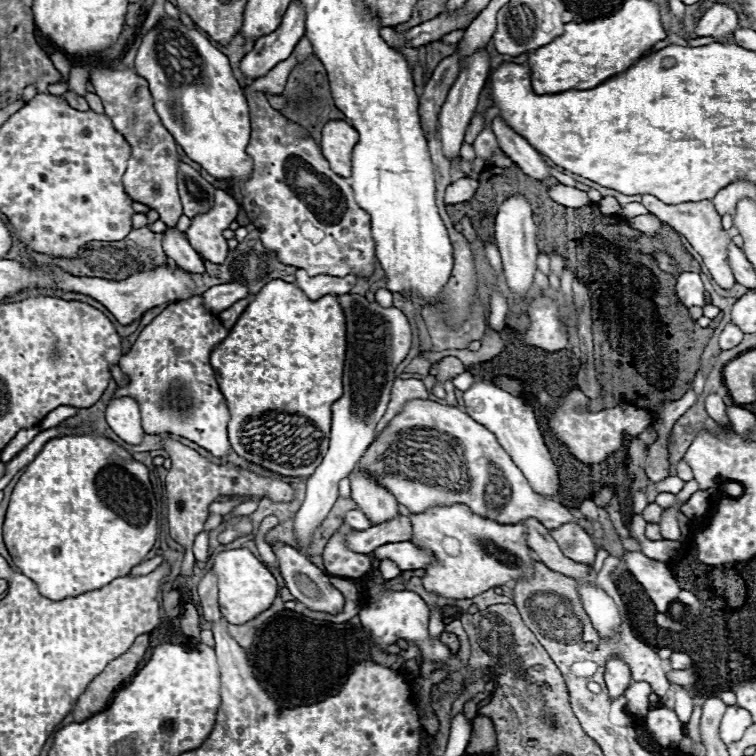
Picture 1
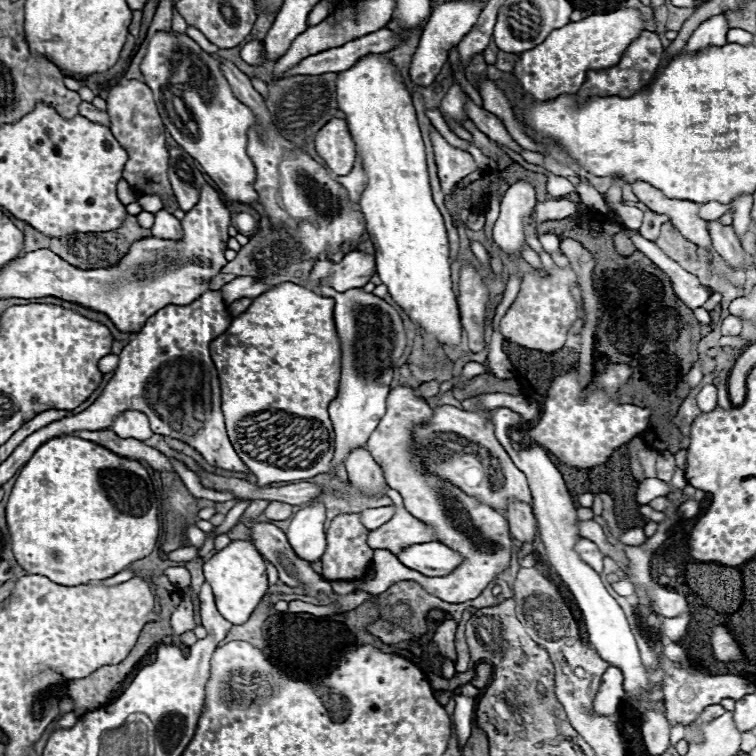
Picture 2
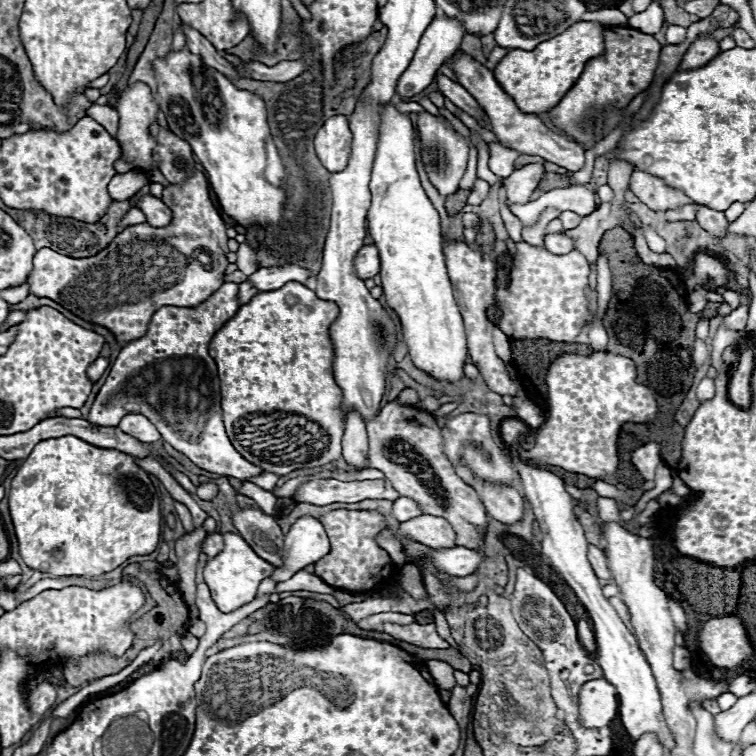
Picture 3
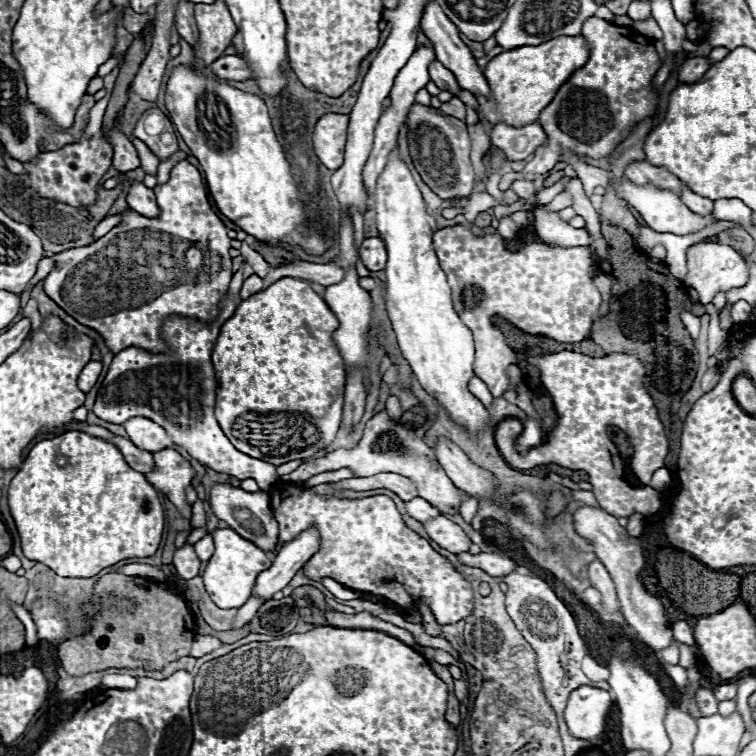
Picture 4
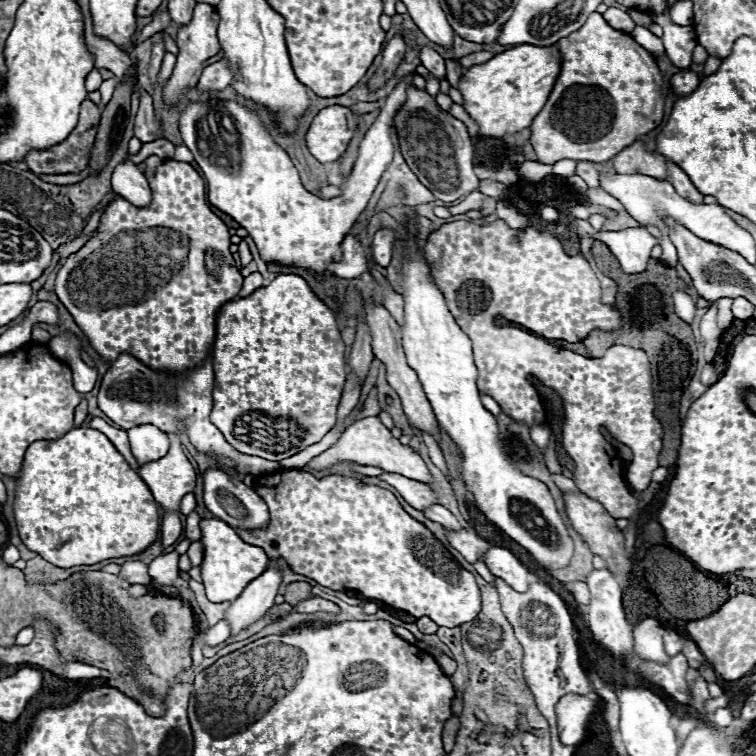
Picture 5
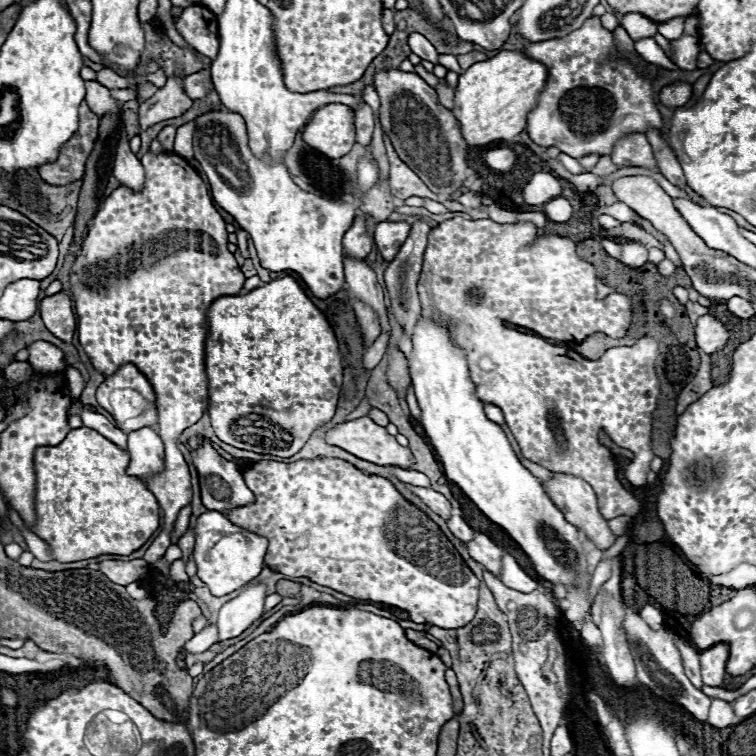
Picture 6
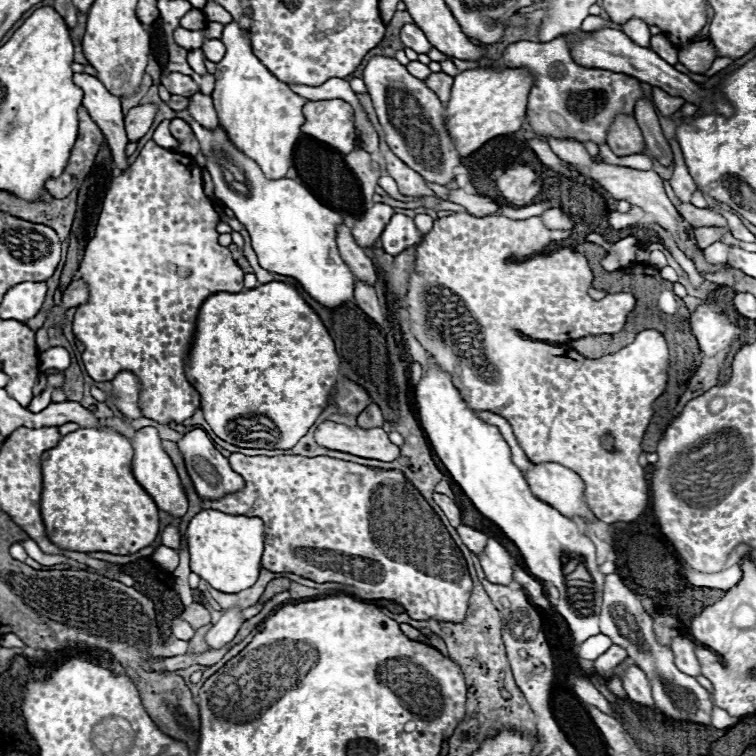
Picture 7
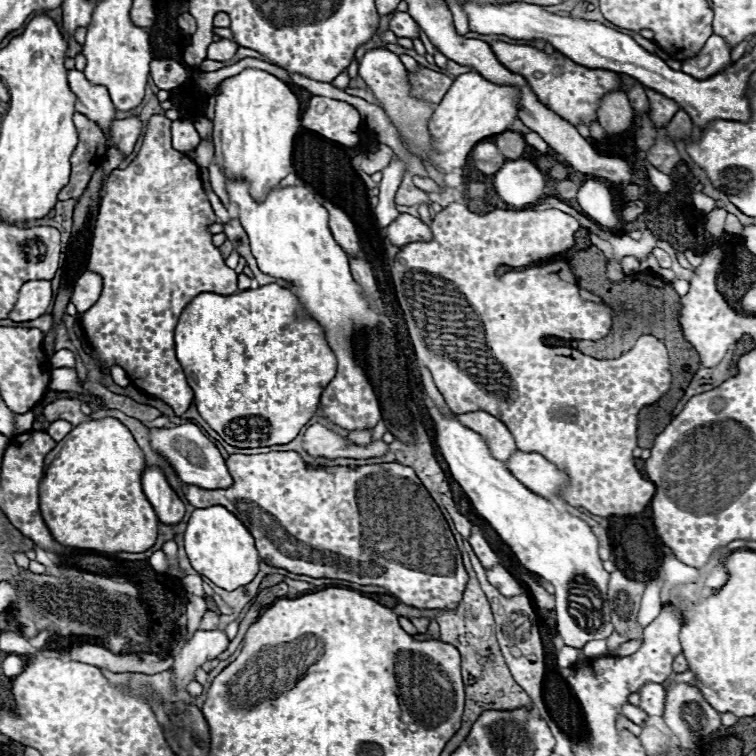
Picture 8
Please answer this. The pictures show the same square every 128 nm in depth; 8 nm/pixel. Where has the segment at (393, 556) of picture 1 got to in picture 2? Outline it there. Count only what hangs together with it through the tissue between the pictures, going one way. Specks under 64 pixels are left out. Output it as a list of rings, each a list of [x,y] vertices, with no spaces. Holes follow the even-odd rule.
[[[426,542],[426,544],[408,546],[408,548],[402,548],[400,554],[396,554],[396,556],[404,566],[418,570],[426,576],[450,574],[462,562],[458,552],[446,548],[440,542]]]

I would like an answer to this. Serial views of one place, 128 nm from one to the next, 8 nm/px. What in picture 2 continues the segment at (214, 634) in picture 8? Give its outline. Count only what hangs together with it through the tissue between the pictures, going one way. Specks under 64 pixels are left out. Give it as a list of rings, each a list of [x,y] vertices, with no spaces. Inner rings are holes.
[[[322,496],[314,498],[306,508],[294,514],[286,536],[298,558],[306,562],[314,562],[322,558],[326,550],[324,520],[326,520],[326,508]]]

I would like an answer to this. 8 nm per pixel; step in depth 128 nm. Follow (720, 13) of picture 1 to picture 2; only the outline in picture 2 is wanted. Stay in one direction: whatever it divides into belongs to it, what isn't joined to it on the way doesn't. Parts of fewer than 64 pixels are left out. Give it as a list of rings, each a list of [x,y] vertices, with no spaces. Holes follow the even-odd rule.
[[[716,14],[712,18],[704,20],[690,36],[690,40],[686,44],[686,52],[696,52],[696,50],[702,50],[704,46],[724,46],[728,30],[730,30],[730,26],[728,26],[728,20],[724,14]]]

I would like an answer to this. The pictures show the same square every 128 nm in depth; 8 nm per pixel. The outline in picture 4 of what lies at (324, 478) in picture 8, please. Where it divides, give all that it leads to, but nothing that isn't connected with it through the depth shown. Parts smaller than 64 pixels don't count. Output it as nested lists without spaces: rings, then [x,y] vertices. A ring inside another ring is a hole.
[[[278,480],[270,488],[270,502],[274,518],[280,524],[280,544],[290,542],[306,528],[320,532],[322,546],[304,564],[308,578],[318,582],[332,578],[346,588],[384,596],[402,608],[416,608],[418,600],[424,600],[438,624],[454,624],[470,616],[474,608],[470,584],[426,540],[404,526],[400,512],[388,496],[338,500]]]

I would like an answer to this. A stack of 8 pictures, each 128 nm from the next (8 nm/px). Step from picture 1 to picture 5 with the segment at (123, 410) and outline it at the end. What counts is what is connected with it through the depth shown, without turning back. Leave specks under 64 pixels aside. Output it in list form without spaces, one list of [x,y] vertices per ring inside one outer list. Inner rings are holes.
[[[142,424],[142,426],[134,426],[128,430],[130,436],[130,448],[132,454],[136,456],[136,460],[142,464],[152,462],[162,458],[168,452],[168,434],[162,432],[160,428],[152,426],[152,424]]]

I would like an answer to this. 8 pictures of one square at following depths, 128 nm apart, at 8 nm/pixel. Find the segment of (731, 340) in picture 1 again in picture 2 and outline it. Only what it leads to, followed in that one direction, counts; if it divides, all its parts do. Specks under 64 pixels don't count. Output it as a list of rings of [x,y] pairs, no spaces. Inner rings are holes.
[[[728,316],[724,322],[722,322],[722,334],[724,336],[738,336],[742,330],[742,320],[736,318],[736,316]]]

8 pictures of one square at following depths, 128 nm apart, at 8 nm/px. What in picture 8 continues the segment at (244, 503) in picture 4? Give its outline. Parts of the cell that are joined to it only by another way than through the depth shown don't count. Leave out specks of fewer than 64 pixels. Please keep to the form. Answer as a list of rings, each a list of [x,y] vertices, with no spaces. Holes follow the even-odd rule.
[[[182,424],[174,428],[152,428],[150,440],[152,440],[152,448],[170,460],[172,468],[176,470],[176,474],[184,484],[200,486],[204,490],[224,490],[232,486],[232,476],[224,466],[224,458],[196,424]]]

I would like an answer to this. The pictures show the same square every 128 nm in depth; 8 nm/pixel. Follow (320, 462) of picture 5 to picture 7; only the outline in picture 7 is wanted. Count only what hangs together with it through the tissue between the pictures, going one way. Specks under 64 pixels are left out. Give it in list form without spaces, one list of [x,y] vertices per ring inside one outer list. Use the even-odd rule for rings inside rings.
[[[326,420],[318,426],[314,438],[320,446],[348,452],[360,458],[392,462],[400,456],[400,448],[388,440],[388,434],[382,428],[360,428],[360,426],[348,428],[344,424]]]

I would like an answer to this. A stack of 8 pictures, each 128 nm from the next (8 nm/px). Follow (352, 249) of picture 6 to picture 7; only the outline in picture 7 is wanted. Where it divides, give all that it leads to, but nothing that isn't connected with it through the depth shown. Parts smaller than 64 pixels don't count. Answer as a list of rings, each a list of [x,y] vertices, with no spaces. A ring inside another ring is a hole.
[[[376,204],[370,210],[366,210],[360,218],[356,218],[350,230],[352,230],[352,236],[356,238],[358,246],[372,248],[372,244],[382,234],[384,226],[390,222],[392,214],[394,212],[388,204]]]

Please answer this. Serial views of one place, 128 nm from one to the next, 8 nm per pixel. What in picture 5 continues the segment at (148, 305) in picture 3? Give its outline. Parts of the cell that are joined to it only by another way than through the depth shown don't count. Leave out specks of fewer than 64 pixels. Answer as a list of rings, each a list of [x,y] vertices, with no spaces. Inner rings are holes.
[[[166,160],[162,162],[162,166],[156,168],[156,176],[150,180],[150,188],[152,188],[152,204],[146,206],[146,208],[136,208],[132,206],[130,202],[126,202],[122,196],[118,196],[116,200],[112,200],[100,220],[100,226],[98,226],[98,232],[94,234],[94,238],[90,238],[86,242],[84,248],[80,248],[76,254],[68,256],[68,260],[64,262],[64,266],[60,268],[60,272],[56,274],[56,280],[54,280],[54,294],[58,296],[58,300],[66,306],[66,310],[74,316],[76,324],[84,330],[84,334],[88,336],[90,344],[96,348],[96,352],[106,360],[106,362],[112,362],[116,360],[122,352],[128,352],[132,354],[134,358],[138,358],[140,362],[144,362],[146,366],[150,368],[166,368],[168,372],[184,372],[186,368],[194,368],[194,366],[202,366],[202,360],[206,358],[206,354],[210,352],[212,344],[214,344],[214,336],[216,336],[216,314],[220,312],[220,308],[234,300],[242,288],[242,274],[238,272],[238,268],[234,266],[234,258],[232,258],[232,252],[228,250],[230,248],[230,234],[228,234],[228,226],[210,210],[208,202],[206,202],[206,186],[204,186],[204,180],[202,176],[188,164],[188,162],[176,162],[176,160]],[[178,234],[186,236],[188,238],[188,256],[184,262],[174,262],[174,236],[178,238]],[[192,254],[198,254],[202,260],[200,262],[200,268],[182,268],[182,266],[190,266],[190,256]]]

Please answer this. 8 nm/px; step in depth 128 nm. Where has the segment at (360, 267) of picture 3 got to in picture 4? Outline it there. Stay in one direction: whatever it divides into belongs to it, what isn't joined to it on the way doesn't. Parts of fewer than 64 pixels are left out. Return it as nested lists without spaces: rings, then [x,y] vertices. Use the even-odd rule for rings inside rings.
[[[366,238],[362,242],[362,262],[368,270],[384,270],[386,266],[386,248],[380,238]]]

